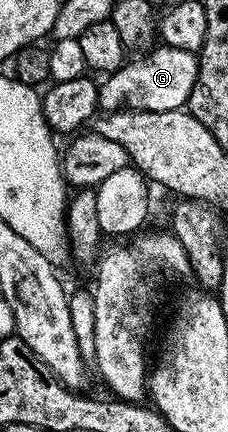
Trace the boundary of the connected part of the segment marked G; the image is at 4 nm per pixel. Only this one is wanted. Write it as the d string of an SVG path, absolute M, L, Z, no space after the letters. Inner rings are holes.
M157 45L137 62L125 61L119 70L99 83L100 110L153 110L166 112L187 107L188 97L198 80L198 58L193 51Z

